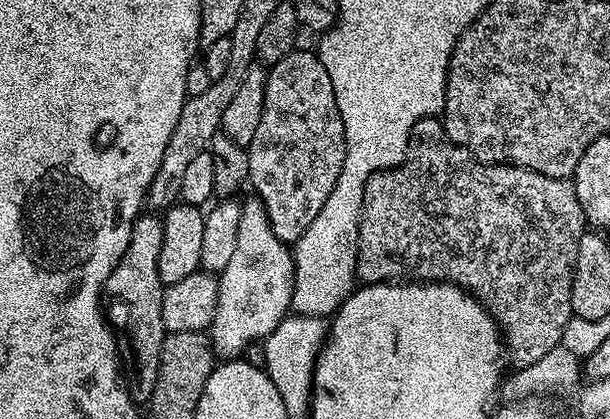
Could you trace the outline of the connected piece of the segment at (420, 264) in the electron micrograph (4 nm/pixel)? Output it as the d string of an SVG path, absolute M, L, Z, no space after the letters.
M438 117L422 118L413 124L411 135L407 141L407 153L398 166L389 170L379 170L363 189L363 203L359 213L359 243L357 244L357 264L355 277L360 283L389 282L452 282L474 296L486 310L495 317L495 322L502 331L506 353L516 362L516 367L531 365L545 356L547 352L557 348L563 341L563 329L571 313L571 289L575 264L580 261L581 247L584 245L583 230L588 229L587 218L581 208L581 200L577 200L575 184L571 178L554 178L541 172L526 170L520 166L496 166L493 162L482 162L459 146L445 132L442 121Z

